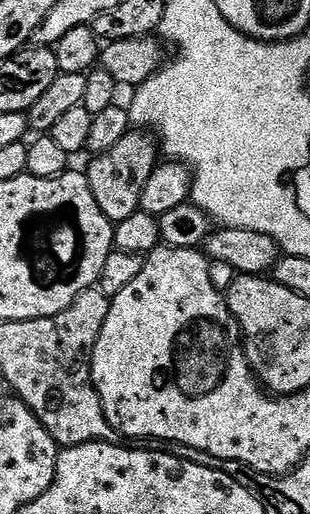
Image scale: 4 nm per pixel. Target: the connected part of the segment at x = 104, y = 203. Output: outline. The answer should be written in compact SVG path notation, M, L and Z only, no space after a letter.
M130 131L123 139L119 139L119 143L115 143L115 147L111 147L111 151L96 154L92 160L87 168L87 176L95 203L99 203L99 211L103 211L103 215L107 215L107 219L114 223L138 213L147 179L151 179L153 170L159 164L156 140L148 132Z

